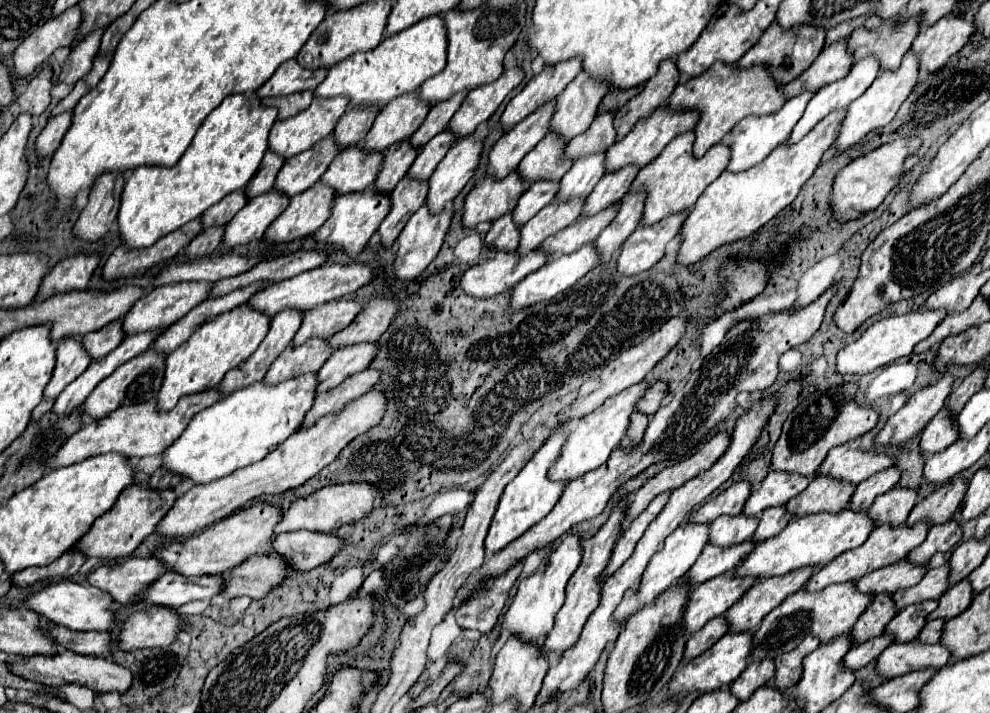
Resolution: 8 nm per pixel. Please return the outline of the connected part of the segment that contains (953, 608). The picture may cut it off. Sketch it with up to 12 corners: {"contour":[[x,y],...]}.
{"contour":[[968,580],[940,596],[932,618],[950,620],[970,606],[974,594]]}

